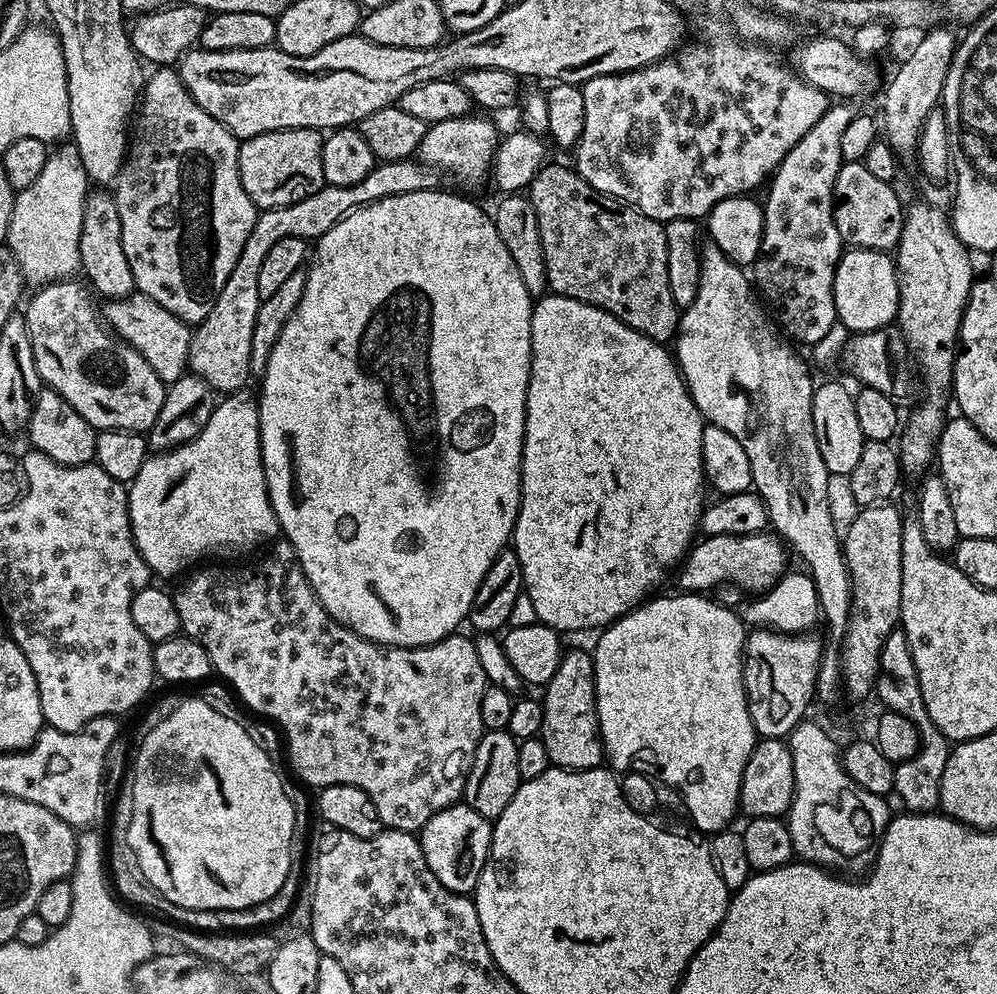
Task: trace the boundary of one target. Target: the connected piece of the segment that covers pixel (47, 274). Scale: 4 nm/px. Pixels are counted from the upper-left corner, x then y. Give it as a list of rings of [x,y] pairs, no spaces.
[[[64,142],[49,151],[46,166],[42,166],[42,174],[38,174],[38,178],[34,178],[30,186],[19,189],[15,193],[6,247],[12,251],[22,270],[25,285],[57,284],[60,280],[67,280],[77,275],[76,271],[79,270],[82,259],[80,250],[82,214],[89,191],[90,181],[82,166],[82,156],[78,154],[78,146],[74,142]]]

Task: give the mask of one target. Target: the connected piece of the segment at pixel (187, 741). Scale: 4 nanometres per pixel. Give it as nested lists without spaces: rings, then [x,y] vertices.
[[[184,700],[165,720],[160,720],[144,736],[140,749],[136,752],[136,761],[132,764],[130,777],[134,794],[134,810],[128,817],[128,845],[134,854],[138,854],[138,866],[142,874],[150,882],[157,893],[164,892],[167,903],[190,910],[242,910],[254,906],[258,902],[266,902],[266,898],[274,898],[278,890],[282,890],[282,882],[293,875],[292,840],[296,836],[294,826],[294,806],[288,797],[288,788],[282,777],[276,773],[276,764],[268,757],[268,752],[235,720],[224,712],[219,712],[212,704],[204,700]]]

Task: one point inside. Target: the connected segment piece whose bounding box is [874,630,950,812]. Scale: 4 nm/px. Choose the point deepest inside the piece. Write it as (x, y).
(918, 781)

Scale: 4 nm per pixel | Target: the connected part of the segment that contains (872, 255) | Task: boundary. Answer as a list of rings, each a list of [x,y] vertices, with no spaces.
[[[848,248],[841,255],[834,274],[834,306],[837,321],[845,329],[848,327],[849,333],[873,332],[889,327],[896,320],[899,301],[896,266],[889,253]]]

